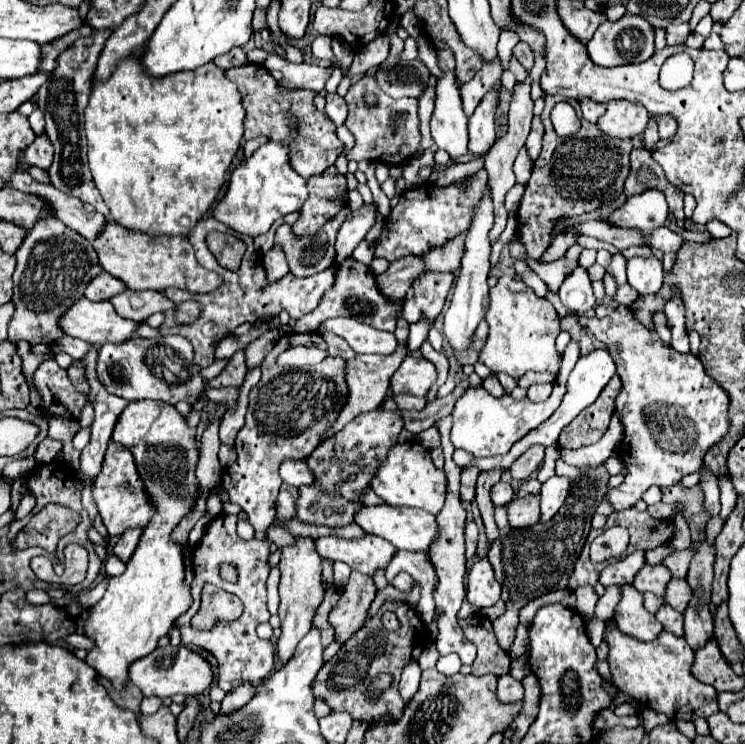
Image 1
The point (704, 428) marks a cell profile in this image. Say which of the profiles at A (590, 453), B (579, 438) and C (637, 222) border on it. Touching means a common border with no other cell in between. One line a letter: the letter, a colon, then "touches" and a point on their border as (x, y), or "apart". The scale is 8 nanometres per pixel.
A: touches (622, 430)
B: touches (619, 391)
C: apart

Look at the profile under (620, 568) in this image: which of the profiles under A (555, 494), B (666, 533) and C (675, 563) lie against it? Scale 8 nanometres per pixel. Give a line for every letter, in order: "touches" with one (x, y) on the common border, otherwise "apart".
A: apart
B: touches (639, 548)
C: apart

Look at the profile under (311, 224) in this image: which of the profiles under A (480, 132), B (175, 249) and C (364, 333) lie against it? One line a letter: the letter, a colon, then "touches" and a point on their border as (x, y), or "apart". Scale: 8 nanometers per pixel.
A: apart
B: apart
C: apart

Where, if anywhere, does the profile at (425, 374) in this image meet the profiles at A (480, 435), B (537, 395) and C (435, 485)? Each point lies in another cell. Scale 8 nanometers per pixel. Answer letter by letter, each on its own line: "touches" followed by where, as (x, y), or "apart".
A: apart
B: apart
C: apart

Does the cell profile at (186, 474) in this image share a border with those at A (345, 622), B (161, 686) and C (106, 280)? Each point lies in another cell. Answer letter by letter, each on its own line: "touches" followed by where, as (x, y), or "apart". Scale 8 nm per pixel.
A: apart
B: touches (136, 660)
C: apart

